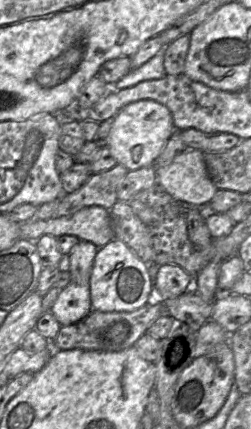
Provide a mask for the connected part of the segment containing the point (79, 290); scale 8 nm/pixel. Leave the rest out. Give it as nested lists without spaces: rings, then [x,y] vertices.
[[[81,240],[65,256],[70,282],[61,290],[50,309],[61,326],[76,323],[93,310],[90,277],[97,251],[98,247],[93,243]]]

